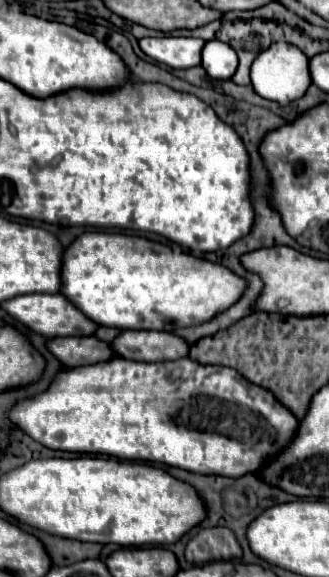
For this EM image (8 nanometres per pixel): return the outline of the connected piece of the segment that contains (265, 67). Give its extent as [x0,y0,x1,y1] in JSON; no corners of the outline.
[251,41,311,105]

